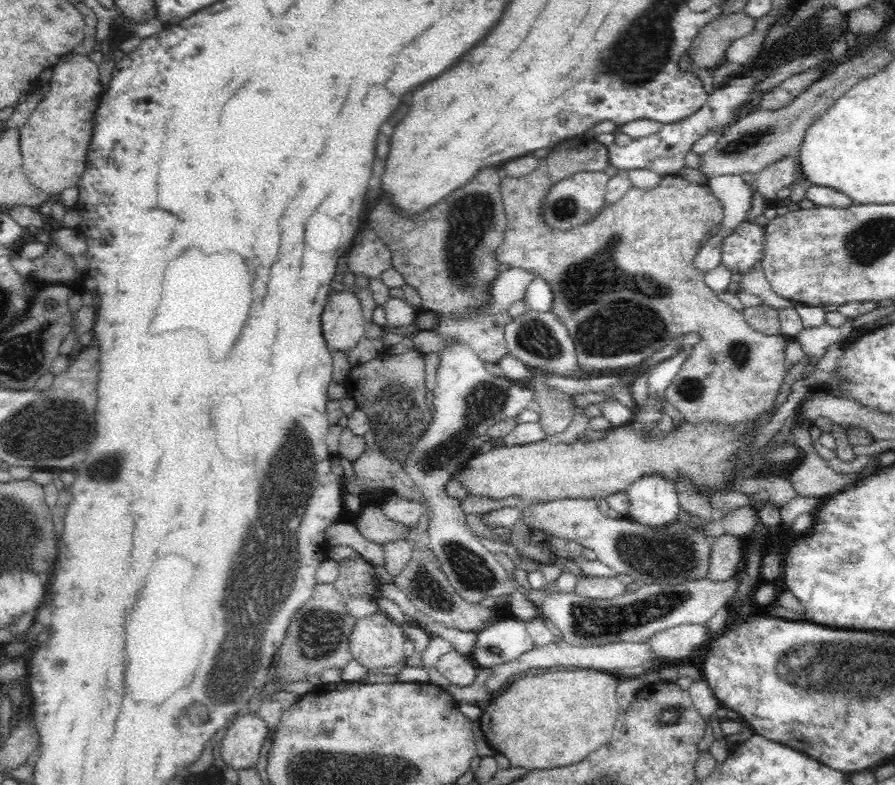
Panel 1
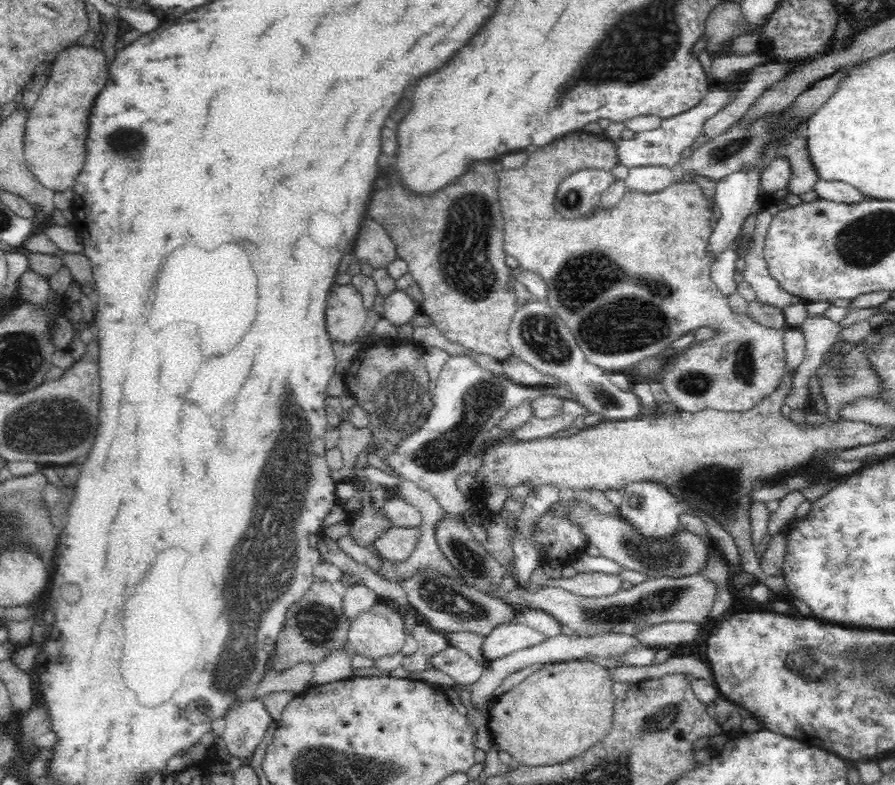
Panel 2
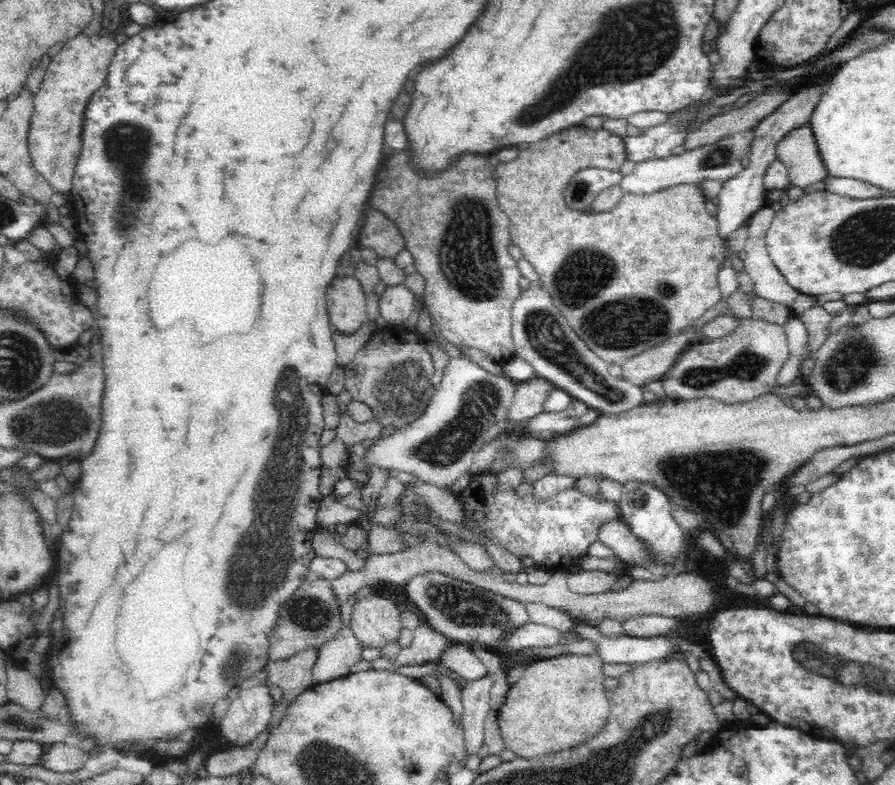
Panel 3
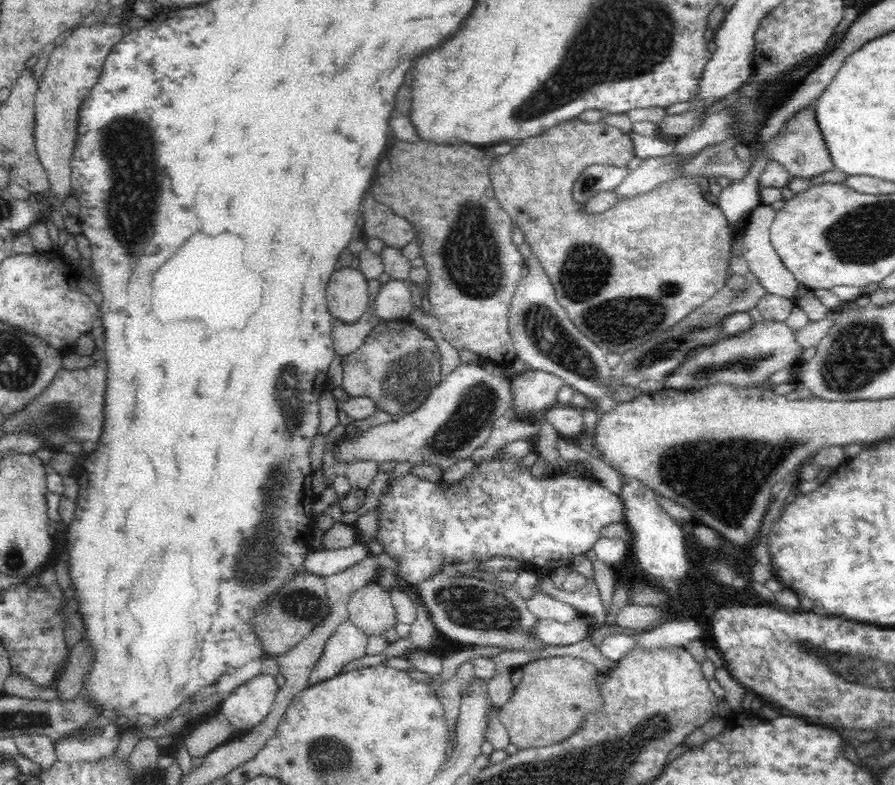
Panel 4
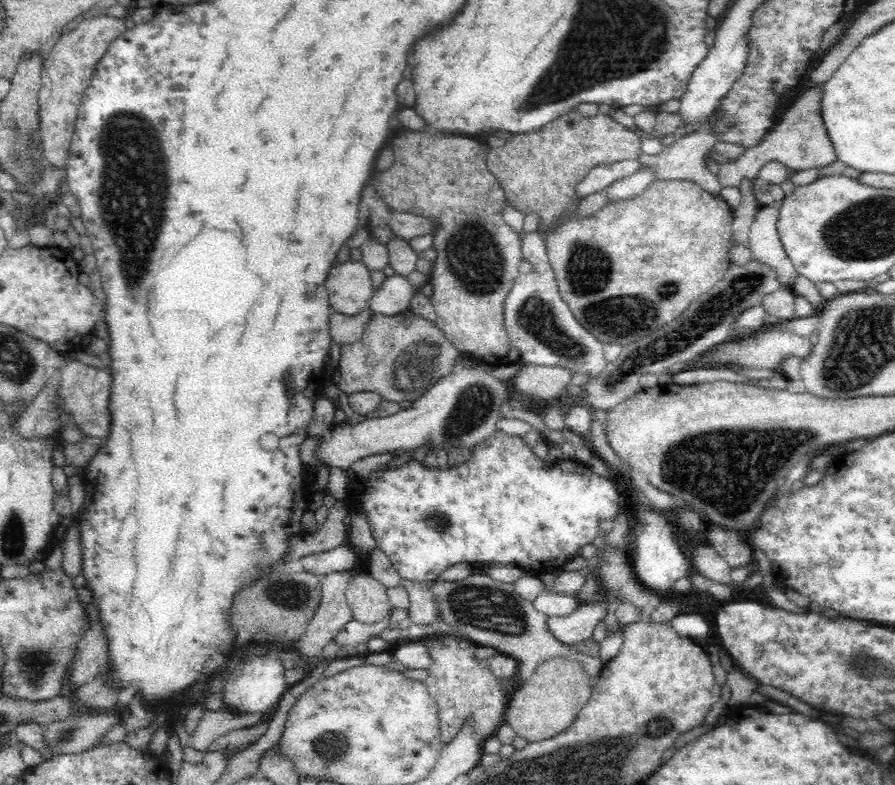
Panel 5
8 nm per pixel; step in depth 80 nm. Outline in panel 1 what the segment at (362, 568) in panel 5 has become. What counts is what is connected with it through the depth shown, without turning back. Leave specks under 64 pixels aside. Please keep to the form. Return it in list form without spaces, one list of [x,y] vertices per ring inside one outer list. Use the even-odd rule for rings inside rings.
[[[384,613],[357,619],[350,635],[349,648],[353,660],[367,670],[381,670],[404,663],[402,652],[406,636]]]

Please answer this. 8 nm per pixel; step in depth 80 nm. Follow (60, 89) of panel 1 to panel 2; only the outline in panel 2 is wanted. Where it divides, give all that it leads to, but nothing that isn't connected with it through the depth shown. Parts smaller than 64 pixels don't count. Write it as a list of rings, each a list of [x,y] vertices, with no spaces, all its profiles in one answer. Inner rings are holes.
[[[72,45],[62,49],[52,60],[46,86],[36,100],[24,132],[24,159],[40,183],[54,192],[72,188],[85,156],[88,116],[93,100],[106,84],[109,70],[106,52],[90,46]]]

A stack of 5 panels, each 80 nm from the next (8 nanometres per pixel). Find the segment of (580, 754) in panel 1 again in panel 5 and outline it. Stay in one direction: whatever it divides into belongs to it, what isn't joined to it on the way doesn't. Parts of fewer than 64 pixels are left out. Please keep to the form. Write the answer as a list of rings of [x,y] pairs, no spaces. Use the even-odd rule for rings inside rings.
[[[571,658],[546,660],[532,676],[514,688],[504,720],[526,742],[553,737],[572,722],[580,707],[589,699],[593,688],[589,679]]]

